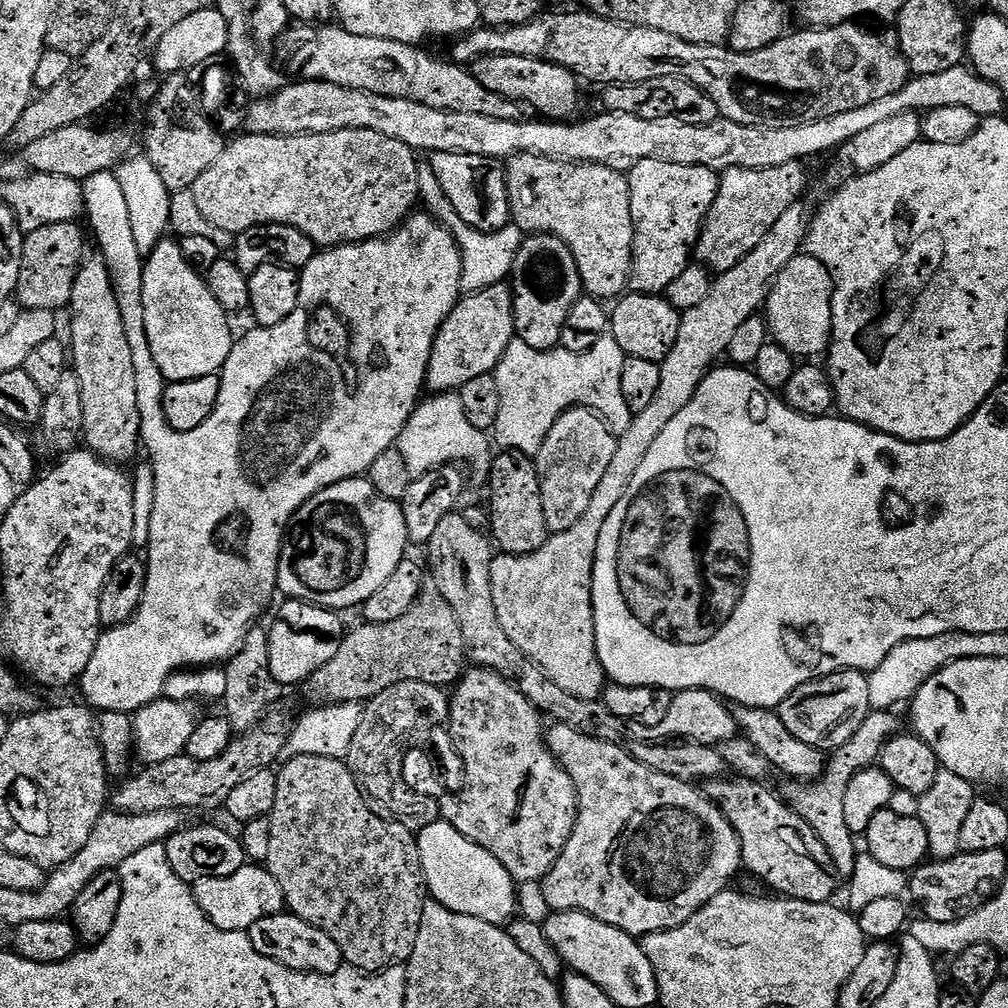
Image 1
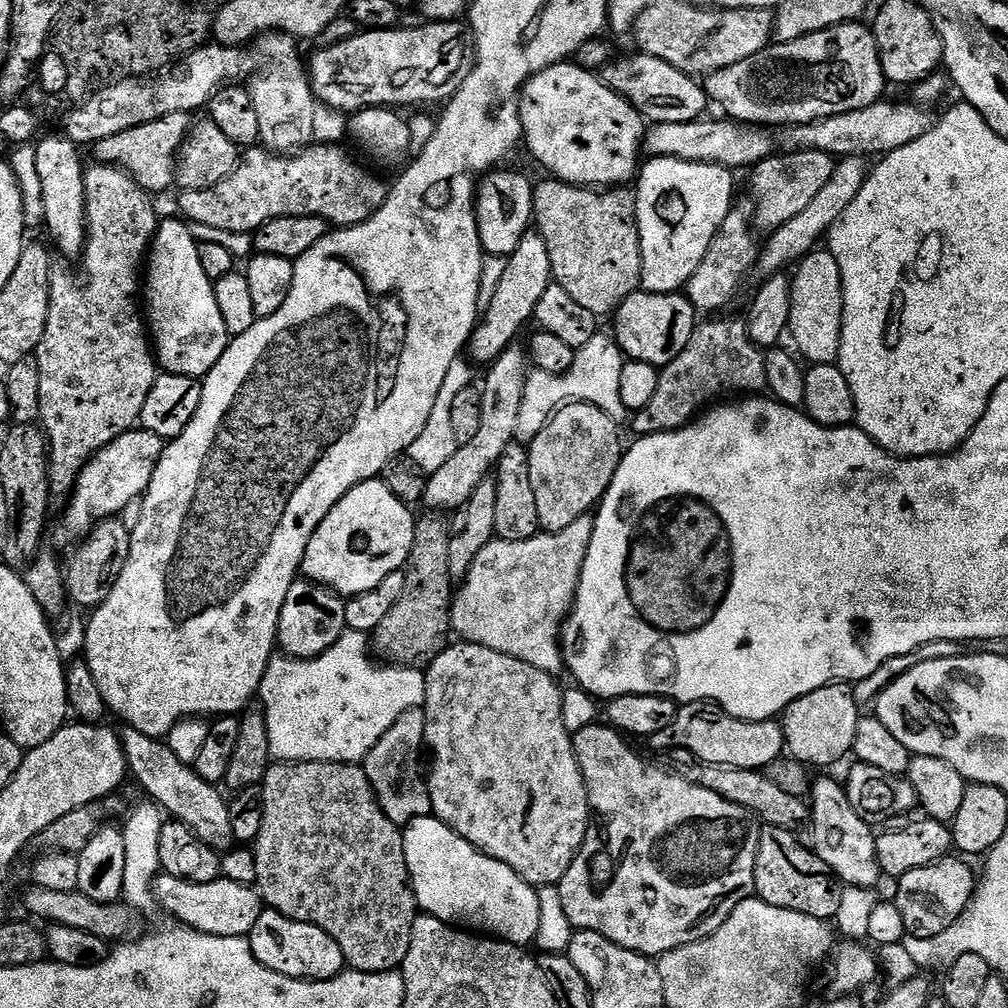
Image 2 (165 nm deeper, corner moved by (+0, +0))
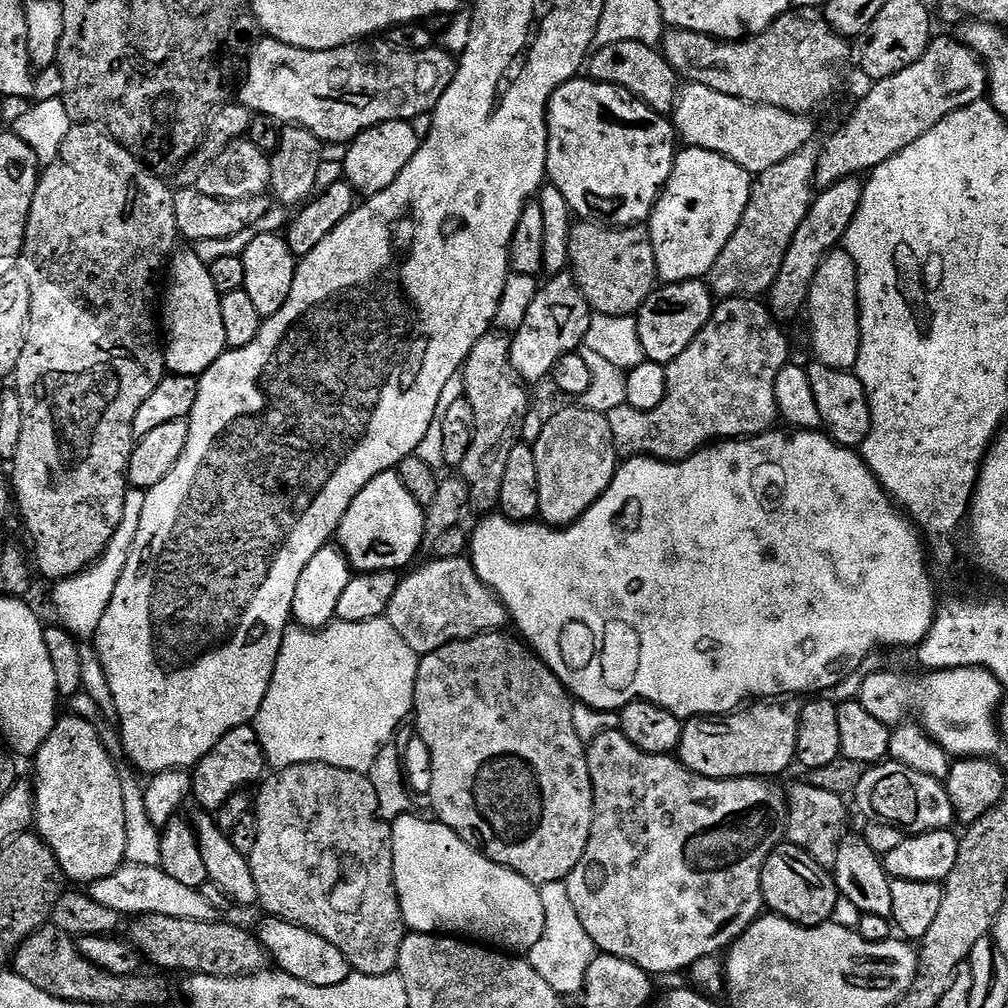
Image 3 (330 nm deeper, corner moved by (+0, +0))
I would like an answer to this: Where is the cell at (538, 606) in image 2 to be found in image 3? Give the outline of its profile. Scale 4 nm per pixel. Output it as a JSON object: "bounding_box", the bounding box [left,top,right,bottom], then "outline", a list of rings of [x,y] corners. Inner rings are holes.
{"bounding_box":[386,556,509,656],"outline":[[[452,556],[448,560],[436,558],[433,561],[417,572],[409,571],[409,576],[401,579],[386,613],[386,619],[402,638],[406,638],[406,646],[410,646],[417,656],[430,654],[455,640],[469,640],[483,632],[501,631],[504,623],[509,623],[504,603],[480,581],[471,559]]]}

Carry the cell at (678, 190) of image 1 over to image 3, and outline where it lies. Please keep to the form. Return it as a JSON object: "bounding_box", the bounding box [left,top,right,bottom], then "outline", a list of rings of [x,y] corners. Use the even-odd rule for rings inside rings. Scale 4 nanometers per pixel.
{"bounding_box":[646,147,753,284],"outline":[[[689,147],[677,151],[674,170],[646,224],[654,246],[656,275],[664,284],[707,277],[742,222],[753,179],[753,173],[722,154]]]}

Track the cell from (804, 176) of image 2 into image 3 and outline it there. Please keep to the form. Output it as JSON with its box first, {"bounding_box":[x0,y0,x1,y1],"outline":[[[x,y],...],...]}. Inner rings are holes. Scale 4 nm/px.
{"bounding_box":[814,38,989,189],"outline":[[[936,38],[914,66],[906,66],[906,70],[890,78],[875,81],[871,87],[844,128],[822,144],[814,181],[817,189],[859,177],[859,172],[871,173],[873,168],[882,166],[882,162],[894,158],[894,154],[906,150],[910,142],[918,142],[918,138],[938,126],[942,118],[985,99],[989,91],[988,69],[976,51],[967,48],[959,39]]]}

